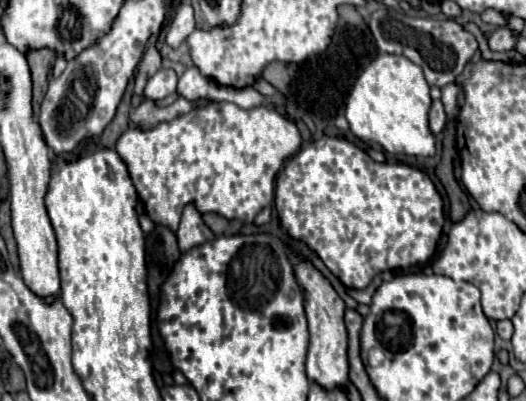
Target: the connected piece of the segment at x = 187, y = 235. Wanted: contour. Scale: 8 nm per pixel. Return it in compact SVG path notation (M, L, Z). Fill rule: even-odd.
M189 204L183 210L183 218L177 230L177 240L179 240L179 248L183 254L187 254L193 246L201 246L205 242L211 242L215 238L215 234L203 224L201 214Z

